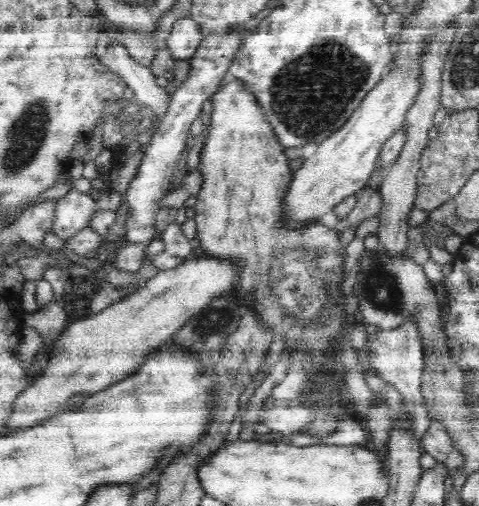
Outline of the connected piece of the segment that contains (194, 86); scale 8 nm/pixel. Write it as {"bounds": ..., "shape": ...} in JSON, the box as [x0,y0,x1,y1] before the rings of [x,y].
{"bounds":[112,26,253,275],"shape":[[[253,26],[243,28],[228,29],[226,34],[215,34],[204,37],[198,45],[193,59],[188,61],[191,66],[189,77],[183,83],[176,85],[175,94],[171,96],[171,103],[167,108],[165,119],[159,123],[156,133],[147,144],[145,155],[138,167],[137,173],[130,182],[129,190],[125,196],[128,204],[127,215],[121,217],[123,226],[125,226],[124,247],[119,247],[119,253],[115,255],[112,261],[124,273],[133,272],[133,275],[139,271],[145,254],[145,247],[155,239],[155,215],[157,215],[160,200],[167,193],[167,184],[169,176],[176,168],[178,155],[185,149],[186,139],[190,133],[192,123],[200,117],[200,111],[203,109],[203,103],[209,100],[209,97],[217,91],[219,83],[223,81],[231,63],[243,39],[252,32]]]}

